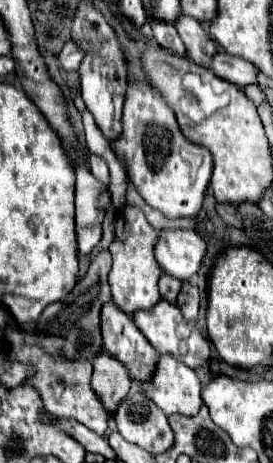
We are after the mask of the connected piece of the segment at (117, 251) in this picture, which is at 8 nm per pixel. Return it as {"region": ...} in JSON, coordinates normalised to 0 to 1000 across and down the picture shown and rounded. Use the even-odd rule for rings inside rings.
{"region":[[[465,443],[443,464],[429,469],[429,508],[421,521],[399,533],[399,546],[414,551],[414,581],[399,590],[399,620],[421,659],[465,676],[487,680],[516,667],[553,667],[582,654],[582,624],[575,603],[590,594],[590,577],[568,559],[560,533],[582,516],[582,503],[546,486],[524,456],[509,447]]]}

